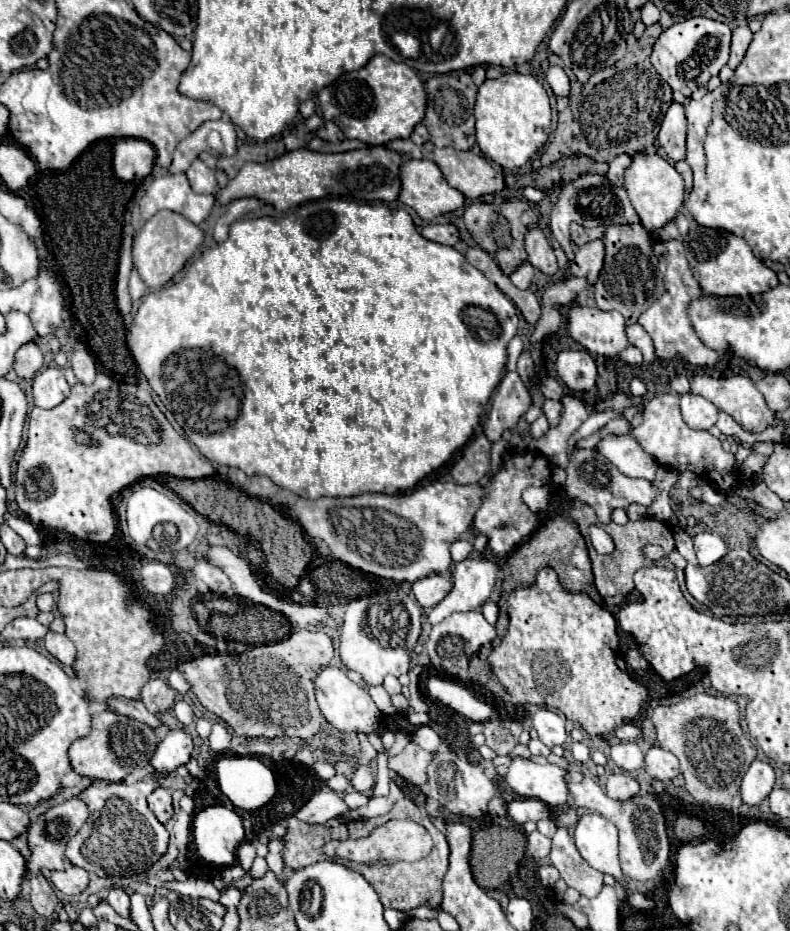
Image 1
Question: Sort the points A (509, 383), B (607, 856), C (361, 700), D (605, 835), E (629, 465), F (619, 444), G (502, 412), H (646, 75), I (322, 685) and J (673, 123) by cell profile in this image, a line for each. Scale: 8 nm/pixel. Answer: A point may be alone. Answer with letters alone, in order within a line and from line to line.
A G
B D
C I
E F
H
J

